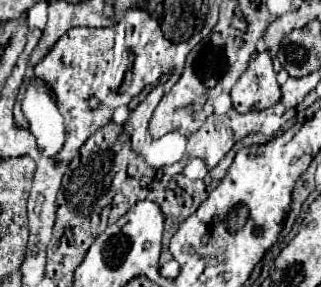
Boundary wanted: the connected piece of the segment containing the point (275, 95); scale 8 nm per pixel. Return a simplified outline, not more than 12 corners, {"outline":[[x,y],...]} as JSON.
{"outline":[[267,52],[233,86],[239,114],[271,108],[281,86]]}

